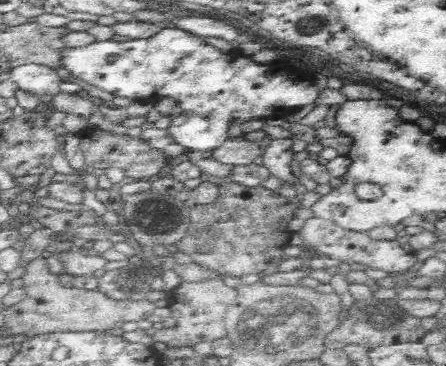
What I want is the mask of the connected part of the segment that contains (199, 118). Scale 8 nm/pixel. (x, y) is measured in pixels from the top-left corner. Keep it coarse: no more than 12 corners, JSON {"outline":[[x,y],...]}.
{"outline":[[172,27],[67,49],[114,97],[172,97],[167,130],[210,154],[232,125],[312,104],[306,77],[264,71]]}

